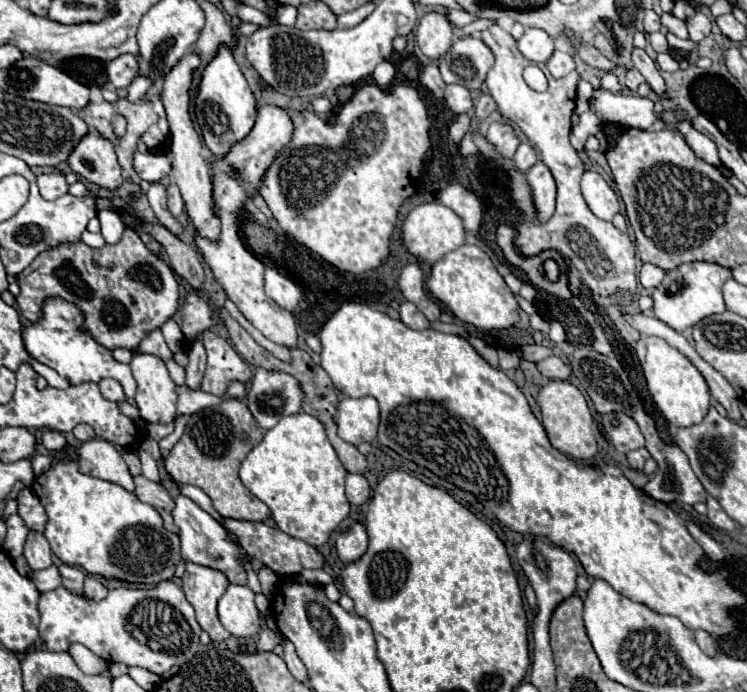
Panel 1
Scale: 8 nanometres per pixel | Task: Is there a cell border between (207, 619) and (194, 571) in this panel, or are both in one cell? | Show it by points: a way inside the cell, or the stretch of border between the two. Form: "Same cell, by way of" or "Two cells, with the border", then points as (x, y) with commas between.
Same cell, by way of (201, 614), (203, 579)

